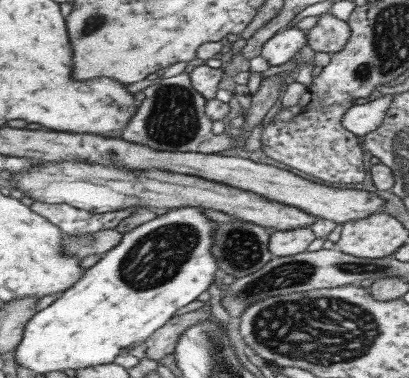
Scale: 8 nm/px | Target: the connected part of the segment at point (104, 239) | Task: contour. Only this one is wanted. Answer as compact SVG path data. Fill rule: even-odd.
M105 228L89 234L65 235L61 253L85 259L89 255L102 255L111 251L121 241L122 234L116 228Z

